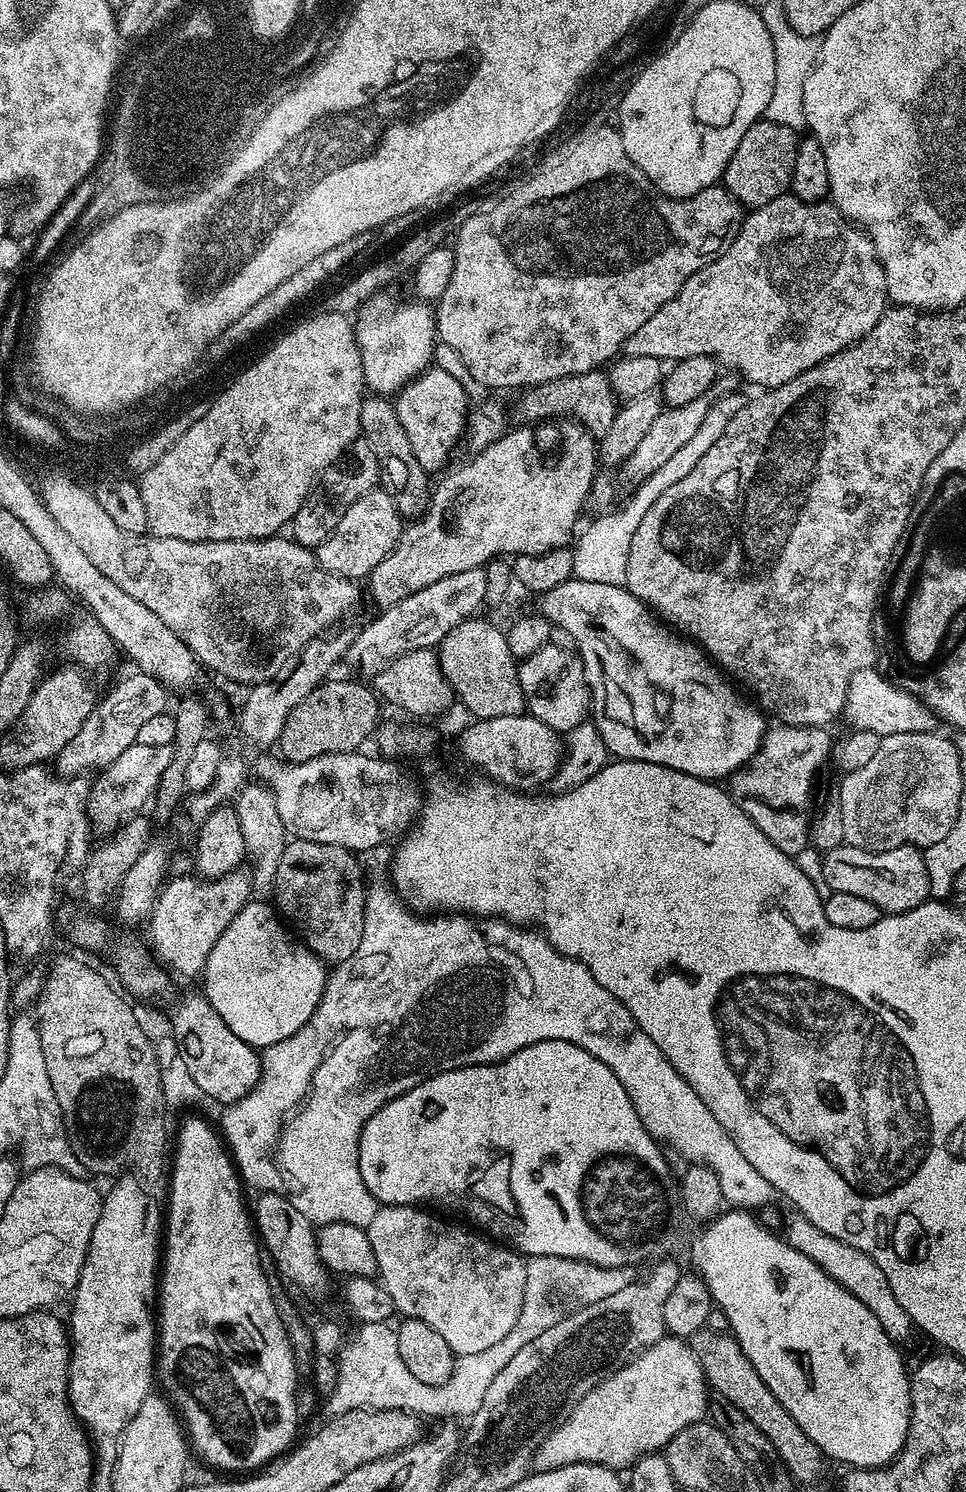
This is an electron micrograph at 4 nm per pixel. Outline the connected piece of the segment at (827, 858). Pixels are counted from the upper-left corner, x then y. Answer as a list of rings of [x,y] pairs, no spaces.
[[[842,843],[823,853],[820,876],[828,892],[855,894],[874,902],[881,913],[909,912],[929,899],[927,868],[921,849],[912,845],[898,846],[885,852],[867,852]]]

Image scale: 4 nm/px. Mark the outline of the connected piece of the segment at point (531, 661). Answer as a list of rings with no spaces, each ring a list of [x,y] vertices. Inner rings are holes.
[[[548,644],[538,650],[538,654],[530,654],[530,658],[519,661],[518,667],[524,703],[529,715],[561,734],[570,734],[587,721],[594,693],[584,673],[584,663],[575,651],[560,650]]]

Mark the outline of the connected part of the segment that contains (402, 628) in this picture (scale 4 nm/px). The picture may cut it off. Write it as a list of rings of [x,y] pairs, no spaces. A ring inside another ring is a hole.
[[[483,568],[464,570],[440,578],[433,585],[423,587],[409,598],[404,598],[402,602],[385,607],[381,611],[383,613],[366,625],[357,640],[353,641],[350,656],[360,662],[365,660],[366,667],[375,669],[410,650],[437,647],[443,643],[450,630],[477,613],[475,611],[485,603],[485,590]]]

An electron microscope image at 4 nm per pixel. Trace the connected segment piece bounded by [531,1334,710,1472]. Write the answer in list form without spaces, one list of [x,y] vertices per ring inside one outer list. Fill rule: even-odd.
[[[671,1334],[665,1335],[663,1338],[653,1339],[639,1355],[621,1364],[611,1376],[605,1376],[597,1388],[592,1388],[590,1394],[586,1394],[586,1398],[582,1398],[582,1402],[578,1402],[578,1406],[568,1415],[567,1420],[557,1423],[553,1427],[546,1439],[536,1447],[536,1452],[532,1456],[531,1467],[537,1472],[549,1472],[555,1468],[570,1466],[571,1464],[601,1464],[613,1470],[621,1470],[620,1468],[624,1468],[624,1470],[631,1469],[632,1465],[642,1459],[643,1456],[651,1456],[663,1450],[672,1441],[674,1434],[678,1434],[678,1430],[686,1430],[686,1426],[701,1423],[708,1412],[709,1395],[710,1389],[708,1382],[704,1379],[704,1371],[698,1362],[698,1358],[692,1353],[691,1343],[685,1342],[683,1339]]]

